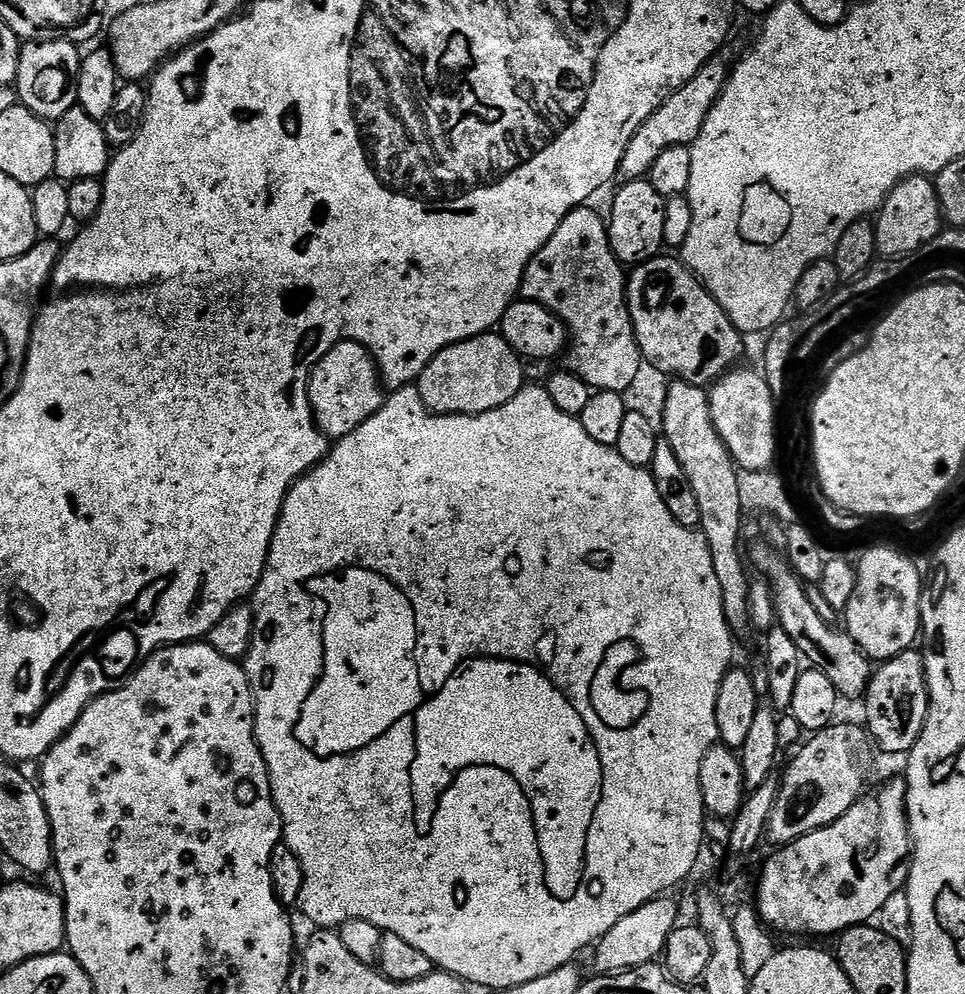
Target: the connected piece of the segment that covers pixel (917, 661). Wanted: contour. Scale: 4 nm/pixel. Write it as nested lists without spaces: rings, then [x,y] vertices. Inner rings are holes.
[[[909,650],[883,661],[873,671],[862,697],[864,720],[871,743],[892,756],[903,757],[912,751],[928,717],[928,683],[924,673],[924,657]]]

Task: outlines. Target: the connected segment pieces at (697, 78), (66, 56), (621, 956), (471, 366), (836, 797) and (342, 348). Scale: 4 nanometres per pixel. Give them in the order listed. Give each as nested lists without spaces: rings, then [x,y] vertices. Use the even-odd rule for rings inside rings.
[[[713,58],[707,64],[704,64],[702,70],[698,70],[698,74],[694,74],[694,78],[690,78],[690,82],[686,82],[686,86],[678,89],[636,131],[634,138],[626,146],[624,157],[620,163],[618,176],[621,181],[627,182],[647,177],[650,166],[654,166],[654,158],[658,158],[658,154],[662,154],[662,150],[666,150],[675,144],[690,146],[695,142],[702,130],[702,126],[706,122],[706,118],[710,114],[710,110],[714,106],[714,102],[722,94],[724,83],[728,81],[730,64],[720,59]]]
[[[33,40],[20,49],[18,78],[14,91],[19,103],[43,120],[55,122],[77,107],[76,79],[80,73],[82,52],[69,40]]]
[[[657,898],[646,902],[638,910],[626,914],[604,935],[603,940],[595,945],[596,972],[611,974],[613,972],[629,972],[632,968],[641,968],[643,964],[651,964],[663,953],[668,945],[670,934],[678,926],[676,920],[680,916],[680,908],[672,898]]]
[[[485,334],[475,336],[443,348],[433,360],[428,363],[426,370],[422,370],[418,377],[418,387],[422,402],[438,416],[477,416],[486,410],[494,410],[514,394],[518,394],[526,387],[524,380],[525,361],[507,344],[499,334]]]
[[[834,722],[829,728],[823,728],[821,732],[809,735],[799,745],[798,751],[795,753],[797,756],[789,762],[784,776],[779,777],[778,798],[772,807],[766,833],[767,839],[769,841],[772,839],[776,846],[793,844],[798,838],[802,838],[822,826],[830,826],[830,822],[847,814],[865,791],[864,755],[867,754],[868,748],[870,749],[869,737],[859,723],[857,723],[858,725],[840,723]]]
[[[340,340],[320,357],[309,375],[308,400],[313,419],[324,436],[337,440],[353,433],[377,412],[386,399],[374,359],[356,340]]]

